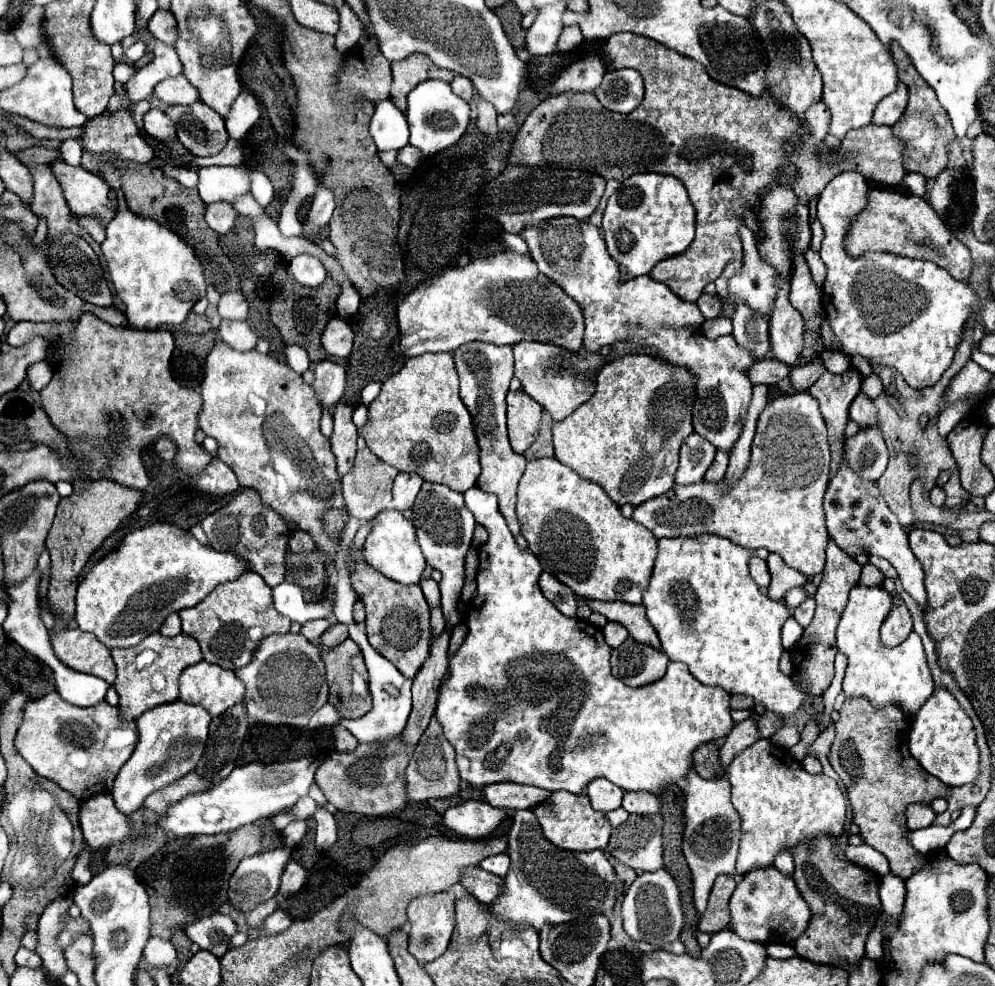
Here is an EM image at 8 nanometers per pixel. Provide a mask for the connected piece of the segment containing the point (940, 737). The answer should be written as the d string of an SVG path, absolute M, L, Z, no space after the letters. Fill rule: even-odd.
M939 689L935 691L923 709L915 715L917 723L913 721L909 733L909 751L919 761L919 765L945 785L965 785L971 783L979 775L979 749L975 745L975 731L971 719L959 707L955 697Z

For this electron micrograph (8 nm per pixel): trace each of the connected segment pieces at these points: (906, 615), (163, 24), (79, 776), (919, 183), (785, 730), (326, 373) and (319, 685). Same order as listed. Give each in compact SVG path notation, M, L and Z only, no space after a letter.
M885 578L883 587L892 594L894 605L883 625L881 625L880 638L883 641L883 645L895 647L895 645L899 645L901 641L905 641L909 637L909 633L913 631L913 623L911 623L911 615L908 608L896 591L894 580Z
M157 9L153 13L153 17L149 19L149 31L163 43L173 45L177 39L177 23L171 11L165 9Z
M57 691L47 693L39 699L27 701L27 705L23 707L21 725L15 735L17 753L35 769L35 773L55 781L61 789L69 791L79 801L87 801L89 797L93 797L97 793L109 793L113 787L113 779L117 777L119 769L133 755L135 745L137 745L135 721L121 721L117 707L111 707L105 701L97 703L93 707L75 707L75 705L67 703Z
M907 173L903 179L903 183L909 187L909 191L911 193L915 193L915 195L925 195L925 177L921 175L921 173Z
M785 723L773 737L771 737L771 743L773 745L779 745L779 747L785 747L785 749L791 749L793 745L799 743L799 733L795 733L795 727Z
M321 361L321 363L317 363L313 373L315 373L317 399L321 401L321 405L325 405L325 409L329 409L343 395L345 377L347 377L345 367L335 361Z
M301 633L271 635L261 641L247 667L235 671L245 683L245 707L251 721L307 727L311 715L327 703L325 665L319 649Z

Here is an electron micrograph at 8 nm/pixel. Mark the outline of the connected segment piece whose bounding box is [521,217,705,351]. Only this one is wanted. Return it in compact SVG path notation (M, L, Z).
M557 217L525 229L521 237L529 245L529 253L539 271L561 285L561 289L581 305L585 317L583 347L587 351L599 351L601 347L627 341L631 325L643 325L645 329L677 329L699 327L705 321L695 303L683 301L667 285L653 281L649 275L621 283L619 263L607 253L599 229L587 221Z

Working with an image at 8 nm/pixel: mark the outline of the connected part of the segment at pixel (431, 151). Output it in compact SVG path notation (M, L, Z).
M421 81L407 95L407 121L411 129L409 143L423 151L423 155L435 155L441 149L457 143L469 125L469 103L457 97L451 91L451 85L445 81Z

